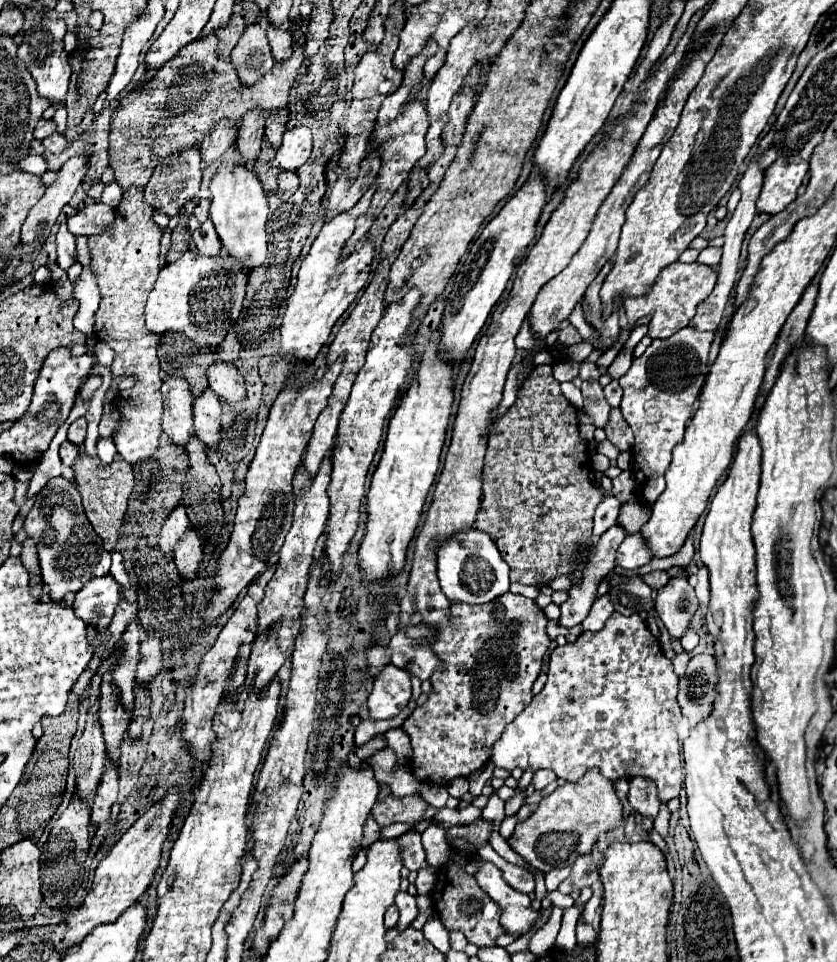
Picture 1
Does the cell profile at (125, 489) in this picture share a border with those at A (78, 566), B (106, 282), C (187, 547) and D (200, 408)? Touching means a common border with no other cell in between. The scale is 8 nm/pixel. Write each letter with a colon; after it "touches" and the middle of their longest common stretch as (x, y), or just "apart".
A: touches (87, 518)
B: touches (124, 459)
C: apart
D: apart

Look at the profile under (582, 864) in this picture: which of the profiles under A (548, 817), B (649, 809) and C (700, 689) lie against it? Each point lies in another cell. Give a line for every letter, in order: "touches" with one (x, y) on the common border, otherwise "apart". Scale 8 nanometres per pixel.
A: touches (582, 854)
B: apart
C: apart

